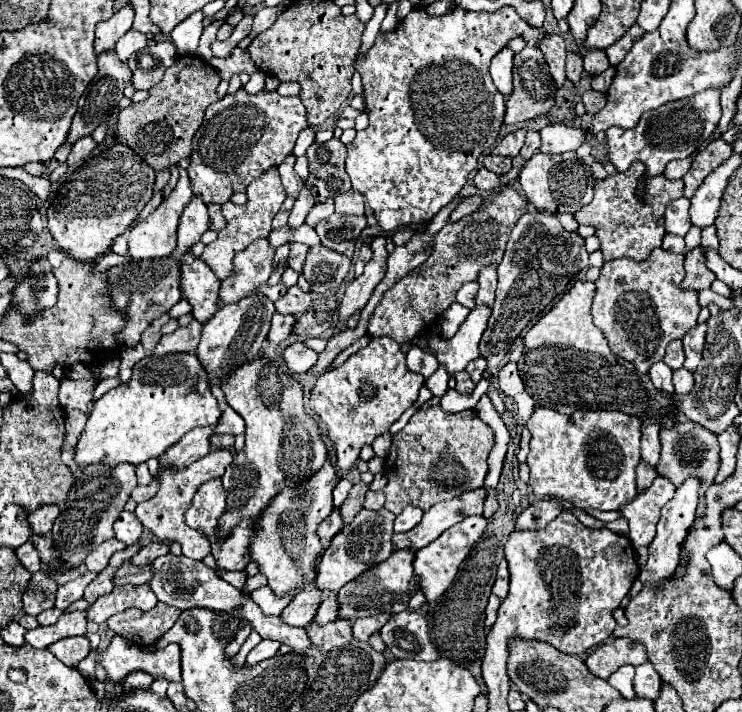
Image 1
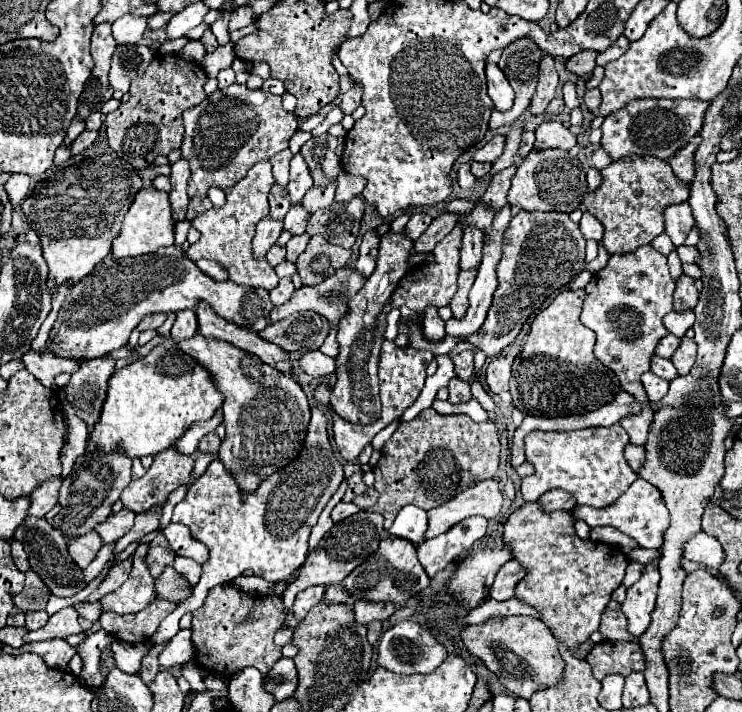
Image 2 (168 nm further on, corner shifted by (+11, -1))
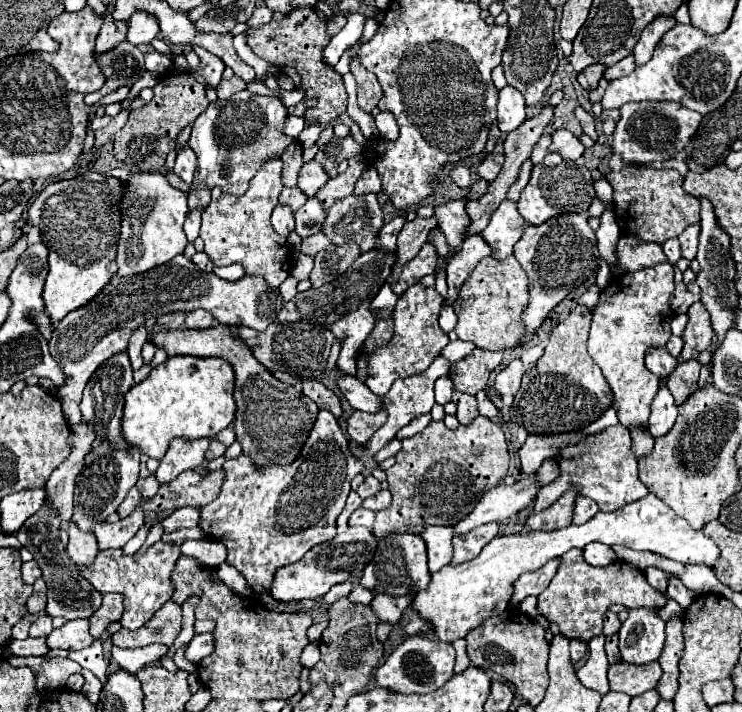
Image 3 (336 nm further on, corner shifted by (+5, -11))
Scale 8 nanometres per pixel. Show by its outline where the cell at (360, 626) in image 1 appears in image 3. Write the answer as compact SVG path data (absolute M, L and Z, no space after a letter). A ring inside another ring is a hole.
M375 595L369 607L377 615L379 623L391 623L391 625L395 625L401 619L403 611L409 607L409 603L411 603L411 597L395 599L391 595Z

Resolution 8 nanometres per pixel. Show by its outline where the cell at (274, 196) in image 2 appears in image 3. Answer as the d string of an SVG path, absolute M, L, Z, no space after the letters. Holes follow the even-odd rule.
M285 187L285 189L281 191L281 195L279 195L279 203L291 207L293 213L295 213L305 201L307 201L307 197L305 197L297 187Z

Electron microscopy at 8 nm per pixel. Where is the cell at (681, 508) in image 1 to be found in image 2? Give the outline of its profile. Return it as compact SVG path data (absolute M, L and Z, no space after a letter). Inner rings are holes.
M647 565L641 579L627 589L627 599L621 605L621 611L627 617L627 629L629 633L639 639L641 633L649 627L651 611L655 607L657 597L657 585L659 585L659 571L655 565Z

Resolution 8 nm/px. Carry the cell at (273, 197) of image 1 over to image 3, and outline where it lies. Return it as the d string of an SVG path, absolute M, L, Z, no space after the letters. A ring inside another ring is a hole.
M271 157L257 175L251 179L249 189L243 197L221 195L219 201L211 201L203 211L203 223L199 237L205 241L205 253L213 261L215 267L239 263L243 265L247 275L263 277L269 287L277 289L289 277L289 249L287 239L279 239L275 231L271 231L271 213L277 205L279 191L283 189L281 179L282 161L279 157Z

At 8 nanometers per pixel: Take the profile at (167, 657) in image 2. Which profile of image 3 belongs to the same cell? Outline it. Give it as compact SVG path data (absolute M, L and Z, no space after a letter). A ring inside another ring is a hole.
M203 633L203 635L195 635L191 639L191 643L185 649L185 659L191 663L199 663L199 659L207 657L213 651L213 635L211 633Z

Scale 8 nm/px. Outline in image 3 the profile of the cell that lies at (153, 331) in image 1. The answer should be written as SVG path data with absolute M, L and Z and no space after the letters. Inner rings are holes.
M169 313L169 315L163 315L157 319L157 325L159 327L165 327L169 331L175 331L175 329L181 329L183 323L185 323L185 313Z

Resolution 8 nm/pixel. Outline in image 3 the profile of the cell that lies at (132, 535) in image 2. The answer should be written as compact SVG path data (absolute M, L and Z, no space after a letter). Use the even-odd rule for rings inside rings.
M183 507L183 509L175 509L159 525L163 525L165 533L171 533L171 531L177 531L183 527L195 527L197 521L199 521L199 511L195 507Z

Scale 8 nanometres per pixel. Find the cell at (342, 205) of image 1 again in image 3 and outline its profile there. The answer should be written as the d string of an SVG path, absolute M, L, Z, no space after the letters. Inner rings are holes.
M373 167L365 169L361 179L355 183L353 195L365 195L365 193L379 193L381 191L381 179Z

